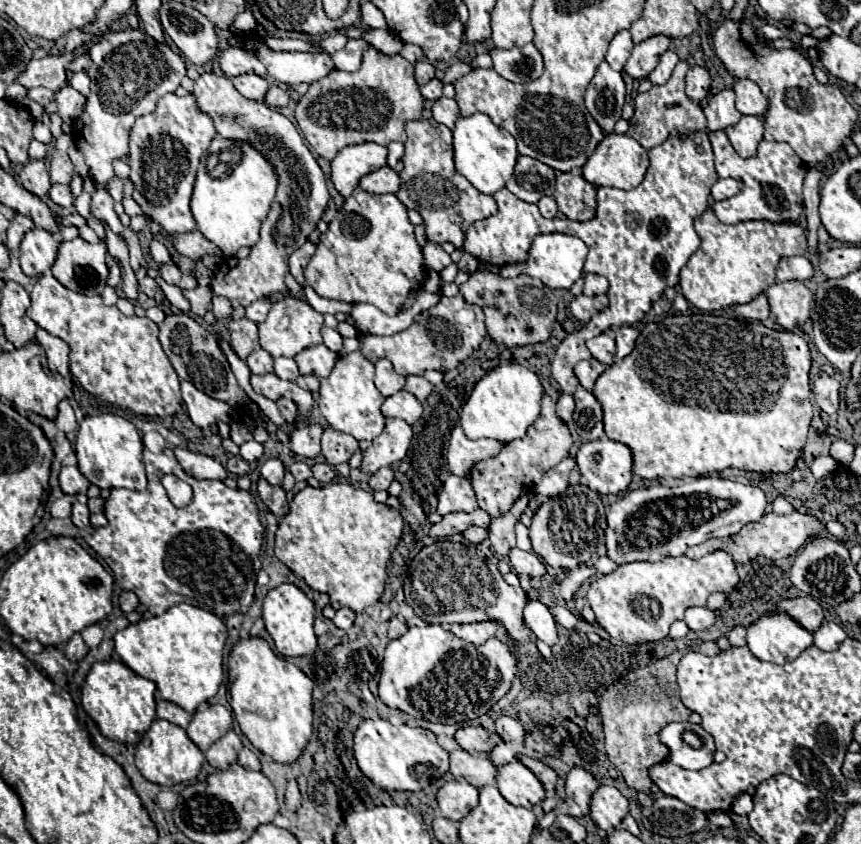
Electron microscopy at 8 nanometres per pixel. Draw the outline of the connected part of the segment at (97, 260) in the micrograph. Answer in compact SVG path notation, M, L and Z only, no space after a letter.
M82 238L62 242L52 266L52 274L62 286L74 292L100 296L108 278L106 246L102 242L88 244Z

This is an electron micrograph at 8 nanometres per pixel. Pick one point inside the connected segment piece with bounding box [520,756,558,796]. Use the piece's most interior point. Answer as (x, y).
(548, 777)

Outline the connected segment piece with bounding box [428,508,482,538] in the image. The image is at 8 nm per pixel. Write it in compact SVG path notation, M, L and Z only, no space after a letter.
M474 510L474 512L456 512L456 514L446 514L438 524L432 524L430 528L430 536L436 538L436 536L452 536L452 534L458 534L458 532L464 532L468 526L472 524L478 524L482 526L482 510Z

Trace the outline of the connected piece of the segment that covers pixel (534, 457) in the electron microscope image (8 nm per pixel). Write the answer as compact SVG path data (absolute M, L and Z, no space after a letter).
M544 396L540 418L528 428L524 438L504 444L498 456L474 464L470 472L470 484L476 492L478 506L494 518L506 514L512 508L512 504L544 476L544 472L556 466L562 458L568 458L570 446L572 446L572 436L566 424L556 414L556 402L550 396Z

